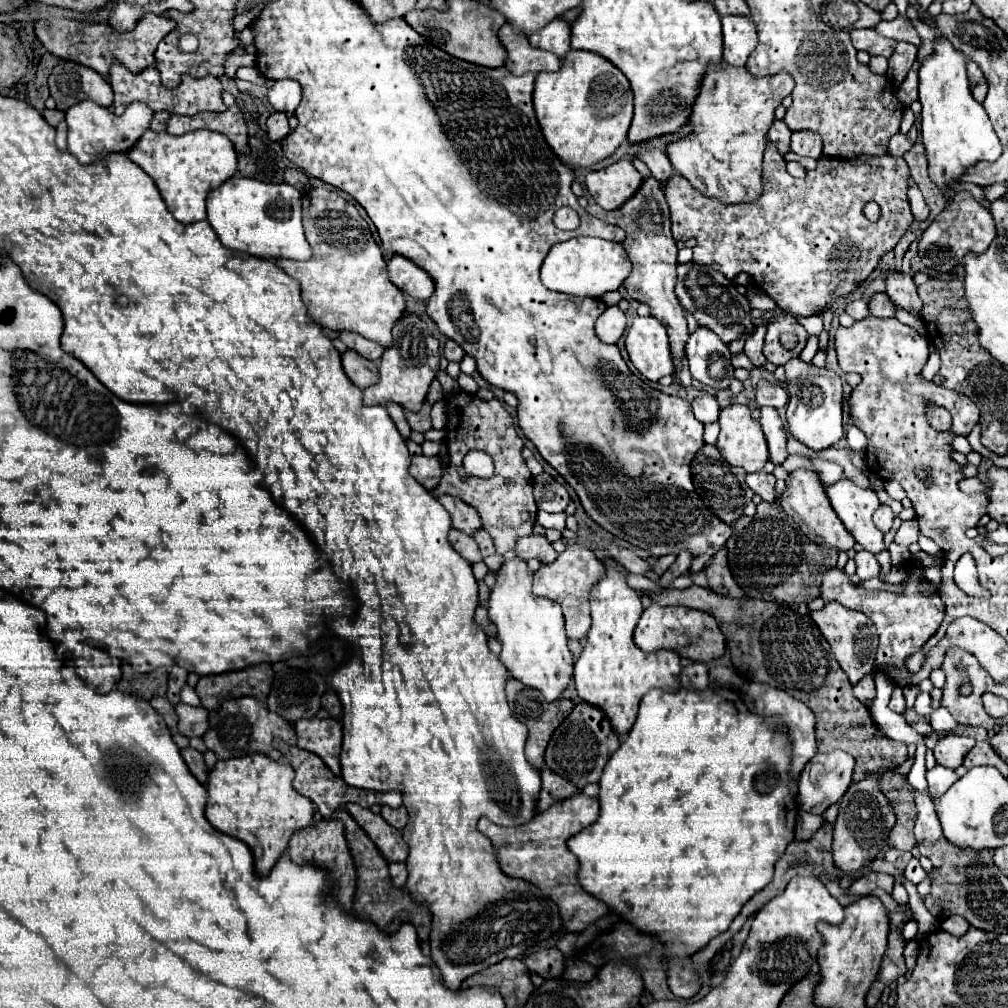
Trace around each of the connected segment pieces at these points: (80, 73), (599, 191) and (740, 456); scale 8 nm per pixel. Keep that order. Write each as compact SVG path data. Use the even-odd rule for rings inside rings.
M60 60L50 74L50 96L56 100L56 108L66 112L68 108L92 100L98 106L112 108L114 92L112 86L94 70L74 64L70 60Z
M620 160L604 170L590 172L586 176L586 186L600 208L618 210L638 192L642 180L642 174L630 160Z
M730 404L728 408L720 412L720 436L718 436L716 448L730 466L740 466L746 472L758 472L768 462L768 448L766 448L764 432L758 420L750 416L750 408L742 404Z

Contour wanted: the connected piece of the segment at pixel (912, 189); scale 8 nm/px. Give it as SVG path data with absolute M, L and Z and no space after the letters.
M908 178L908 200L910 200L910 206L912 206L912 210L914 210L914 218L916 218L916 220L926 220L930 210L928 210L928 206L926 206L924 198L922 198L920 188L916 186L916 182L914 182L912 178Z

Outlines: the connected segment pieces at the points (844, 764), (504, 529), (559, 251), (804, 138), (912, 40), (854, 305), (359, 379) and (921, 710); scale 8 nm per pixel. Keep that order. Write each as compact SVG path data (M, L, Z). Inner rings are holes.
M834 750L830 754L816 754L806 768L800 774L798 780L798 804L804 812L812 814L824 814L824 810L832 804L836 804L848 790L852 782L852 768L854 768L854 758L842 750Z
M456 392L448 398L448 426L446 426L446 444L448 444L448 456L450 464L440 480L440 484L434 488L434 498L442 494L450 494L454 498L460 498L462 502L470 504L478 510L484 530L492 536L496 544L496 552L504 554L514 548L516 540L520 536L532 534L532 528L536 524L536 502L532 496L532 474L526 468L526 462L522 458L522 440L516 434L514 420L498 402L496 398L486 402L476 398L474 394ZM470 450L482 450L492 456L494 460L494 474L490 478L476 478L468 476L462 468L462 460L466 452Z
M570 238L568 242L560 242L550 248L544 264L542 264L542 284L548 290L572 294L572 296L594 296L600 298L606 292L618 290L622 282L628 278L632 264L624 248L616 242L608 242L602 238Z
M808 130L792 132L790 150L796 152L798 156L820 158L822 156L822 138L816 132L808 132Z
M898 16L898 18L892 20L892 22L880 22L874 30L880 32L880 34L884 34L884 36L888 36L888 38L898 40L898 42L914 44L914 46L918 46L918 48L920 48L920 44L922 44L916 28L912 26L912 22L910 22L906 16Z
M854 300L846 306L846 314L850 314L856 320L864 320L870 316L870 310L868 310L868 304L864 300Z
M348 350L342 354L342 366L346 376L360 388L368 388L378 382L378 362L370 362L362 356L358 356L354 350Z
M920 692L918 694L918 698L916 698L916 704L914 704L914 710L918 712L918 714L922 714L922 716L928 716L930 714L930 694L926 694L926 692Z

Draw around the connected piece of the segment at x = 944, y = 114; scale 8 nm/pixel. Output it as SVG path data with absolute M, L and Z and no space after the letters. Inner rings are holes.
M946 38L934 42L936 52L922 62L920 68L920 102L922 102L922 138L928 156L928 174L930 180L942 190L944 198L954 182L958 182L976 162L988 160L994 162L1004 152L996 132L992 130L990 118L980 102L974 100L968 76L966 62Z

